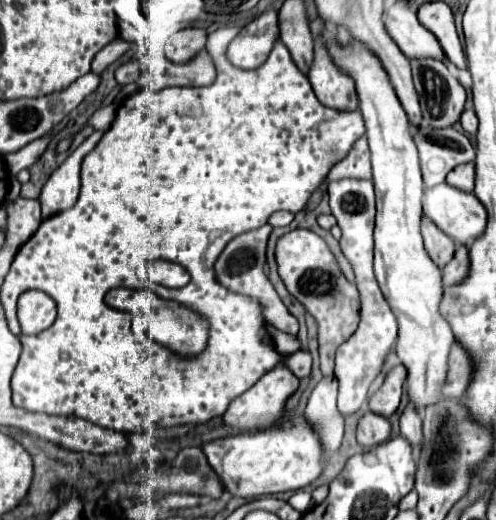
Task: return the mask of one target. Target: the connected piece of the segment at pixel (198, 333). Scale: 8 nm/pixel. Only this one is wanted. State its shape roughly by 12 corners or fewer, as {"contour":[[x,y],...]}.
{"contour":[[119,287],[105,295],[141,317],[147,335],[179,355],[207,343],[207,321],[153,291]]}

